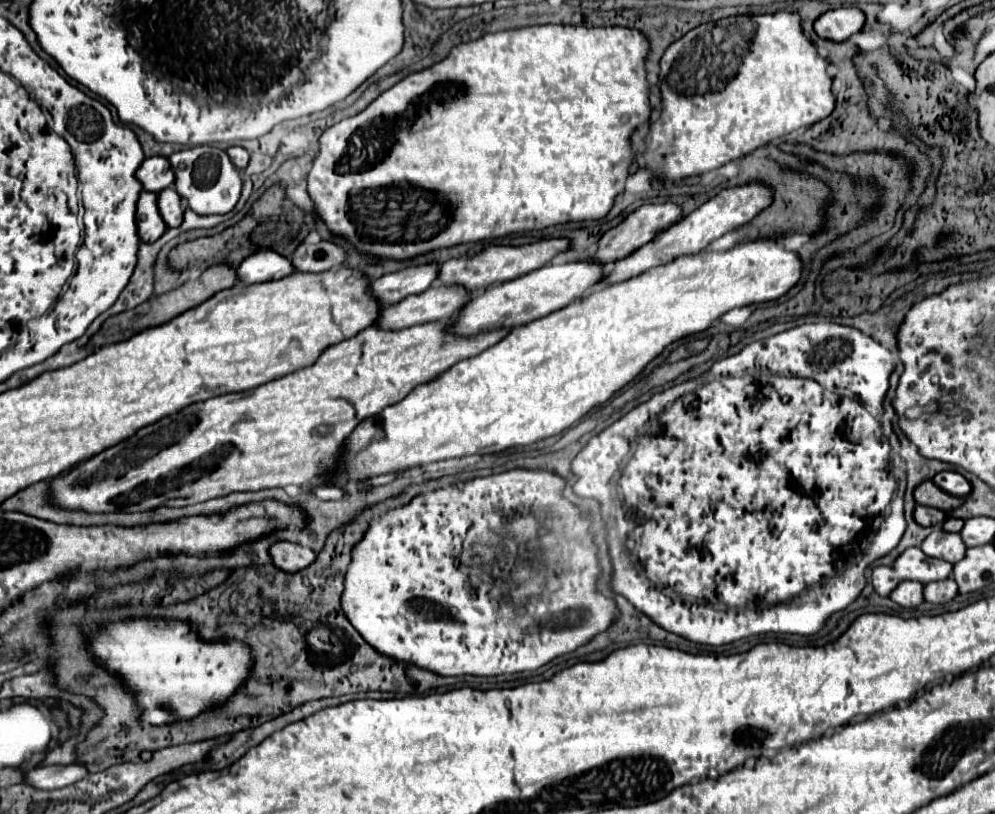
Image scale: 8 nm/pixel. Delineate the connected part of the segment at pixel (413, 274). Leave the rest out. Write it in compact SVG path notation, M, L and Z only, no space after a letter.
M417 265L405 267L397 273L383 275L371 281L371 297L379 305L393 305L411 293L425 291L437 277L437 265Z

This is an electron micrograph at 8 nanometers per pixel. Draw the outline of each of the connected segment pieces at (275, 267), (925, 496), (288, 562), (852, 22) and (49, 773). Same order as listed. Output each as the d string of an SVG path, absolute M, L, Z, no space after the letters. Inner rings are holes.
M271 251L253 253L253 257L247 257L237 267L237 279L239 283L245 283L245 285L281 279L289 273L293 273L293 265L289 263L289 259Z
M923 481L917 489L915 489L915 501L919 505L927 505L927 507L935 507L935 509L943 509L943 511L953 511L959 509L965 499L963 497L953 497L949 493L945 493L943 489L937 489L931 481Z
M287 541L275 543L269 553L273 557L273 565L285 573L297 573L309 567L313 559L317 559L317 555L311 549L301 547L301 545L291 545Z
M841 7L841 9L833 9L823 13L817 21L815 21L815 33L821 39L829 39L829 41L845 41L847 37L855 35L857 31L861 31L865 21L865 15L861 9L857 7Z
M79 763L71 765L49 765L49 767L37 767L27 773L27 783L39 789L61 789L67 785L73 785L89 775L89 769L85 769Z

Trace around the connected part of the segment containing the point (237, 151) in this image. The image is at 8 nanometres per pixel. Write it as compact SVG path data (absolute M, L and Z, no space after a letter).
M229 147L229 149L227 149L227 155L229 155L231 163L233 163L237 169L245 169L247 163L249 163L249 153L247 153L243 147Z

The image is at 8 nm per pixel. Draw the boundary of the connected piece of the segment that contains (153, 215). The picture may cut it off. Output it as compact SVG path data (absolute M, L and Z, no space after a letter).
M143 191L139 195L139 203L137 203L137 231L139 231L139 239L143 243L155 243L163 231L165 231L165 223L161 221L161 215L157 213L157 195Z

